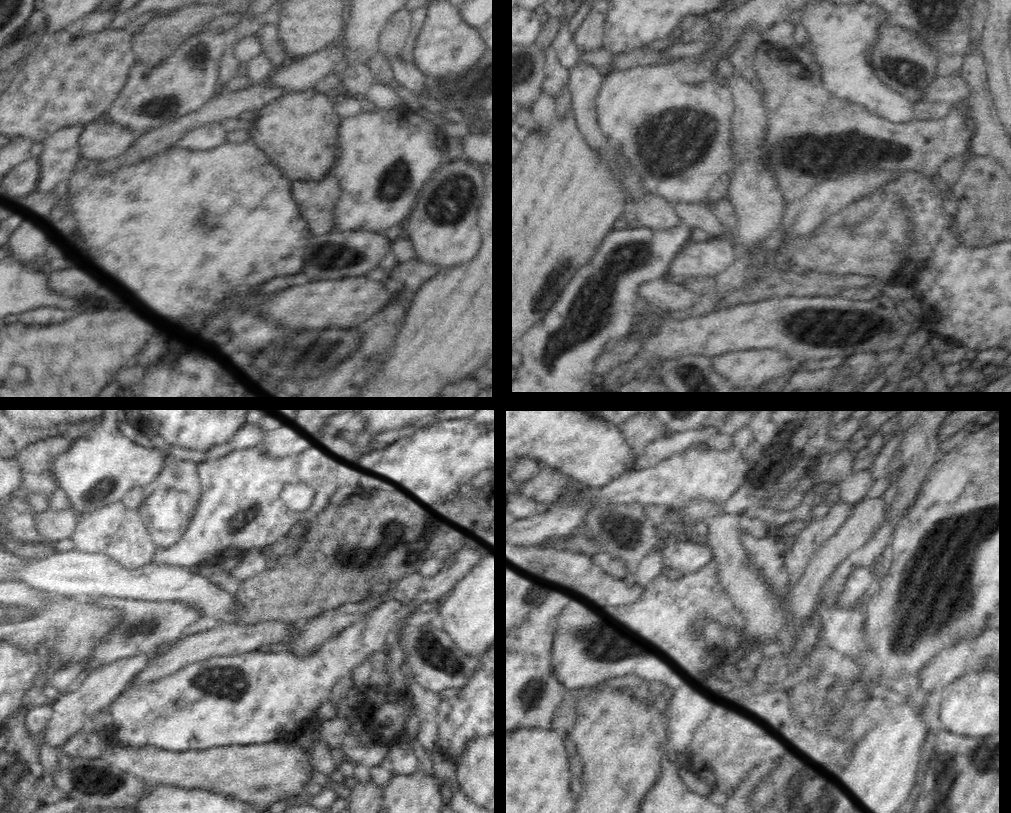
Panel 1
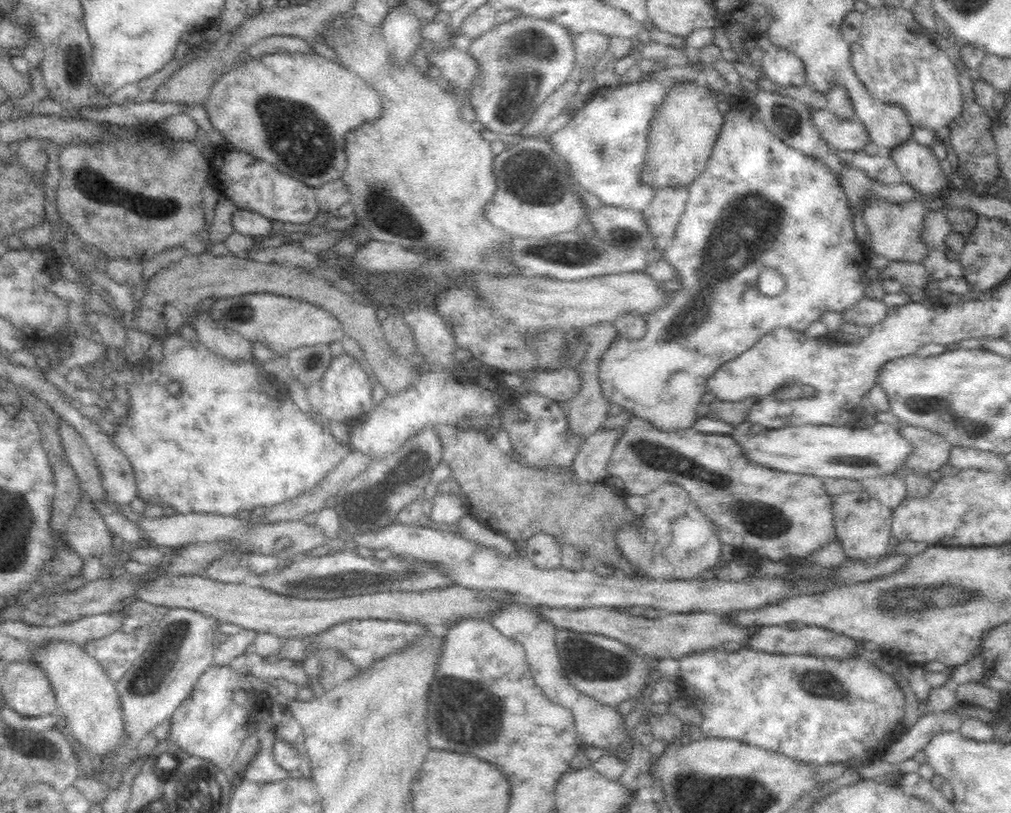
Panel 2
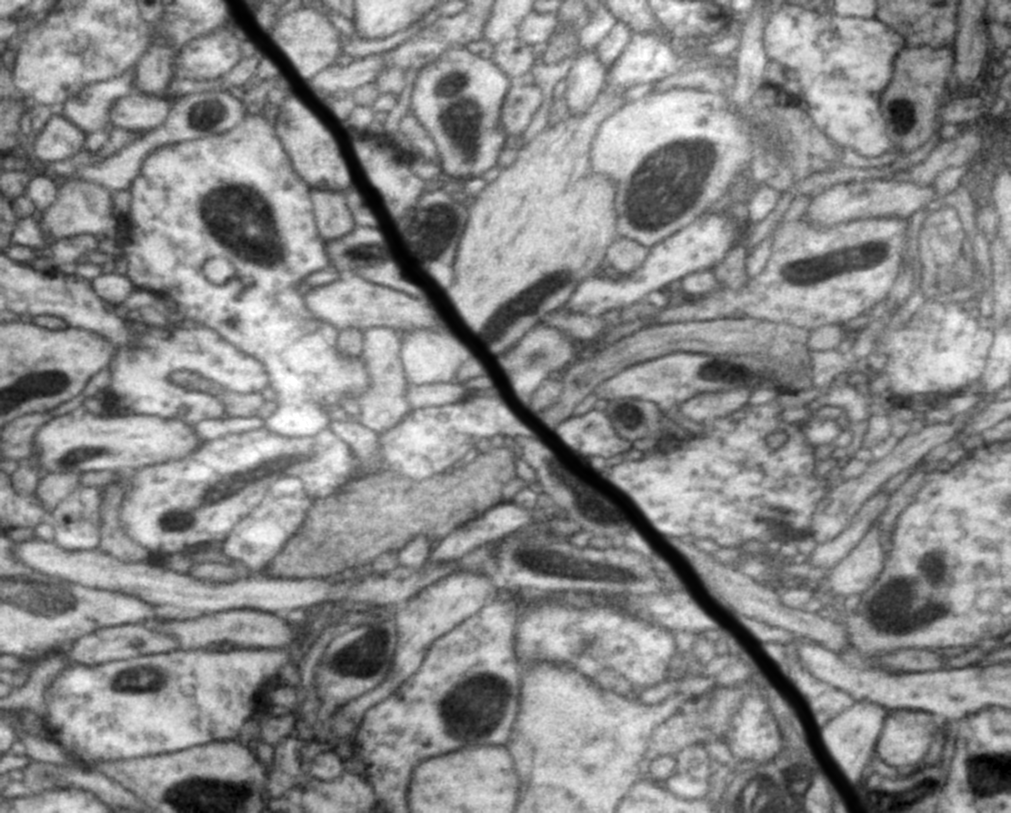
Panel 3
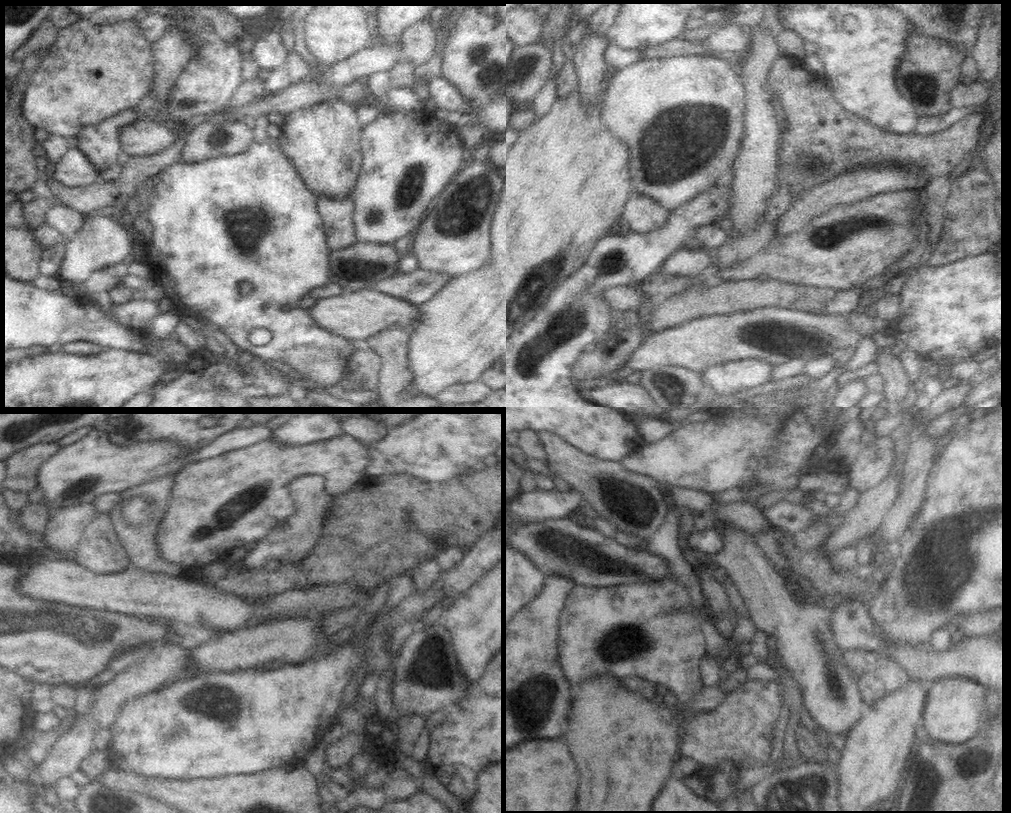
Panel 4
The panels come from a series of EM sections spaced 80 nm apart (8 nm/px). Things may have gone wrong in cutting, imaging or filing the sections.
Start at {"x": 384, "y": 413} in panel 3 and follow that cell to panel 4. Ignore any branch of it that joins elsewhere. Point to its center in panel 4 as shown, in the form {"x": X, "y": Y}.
{"x": 391, "y": 344}

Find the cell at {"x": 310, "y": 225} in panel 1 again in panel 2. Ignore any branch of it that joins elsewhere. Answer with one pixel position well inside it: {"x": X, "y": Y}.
{"x": 662, "y": 217}

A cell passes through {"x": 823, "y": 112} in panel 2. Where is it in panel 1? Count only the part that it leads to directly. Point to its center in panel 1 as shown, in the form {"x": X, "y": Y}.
{"x": 99, "y": 140}

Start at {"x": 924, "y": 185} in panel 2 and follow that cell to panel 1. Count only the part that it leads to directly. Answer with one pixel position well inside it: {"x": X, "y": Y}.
{"x": 24, "y": 180}

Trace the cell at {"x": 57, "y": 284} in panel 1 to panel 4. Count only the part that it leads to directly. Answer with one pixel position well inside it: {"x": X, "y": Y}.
{"x": 138, "y": 314}

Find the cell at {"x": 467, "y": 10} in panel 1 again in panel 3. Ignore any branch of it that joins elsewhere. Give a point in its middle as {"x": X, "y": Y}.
{"x": 515, "y": 1}

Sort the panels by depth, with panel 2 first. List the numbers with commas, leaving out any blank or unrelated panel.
2, 3, 4, 1

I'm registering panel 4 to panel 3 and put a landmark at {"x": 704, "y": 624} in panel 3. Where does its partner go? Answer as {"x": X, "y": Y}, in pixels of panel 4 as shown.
{"x": 726, "y": 622}

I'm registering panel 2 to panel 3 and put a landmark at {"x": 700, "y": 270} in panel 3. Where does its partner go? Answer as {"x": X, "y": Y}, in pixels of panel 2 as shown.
{"x": 259, "y": 211}

